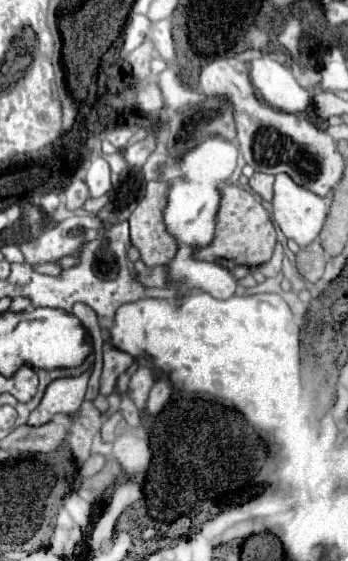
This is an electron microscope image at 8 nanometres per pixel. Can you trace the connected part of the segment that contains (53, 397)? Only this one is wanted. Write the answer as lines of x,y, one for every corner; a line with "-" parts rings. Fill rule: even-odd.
91,370
83,372
81,376
69,376
69,378
57,378
53,380
41,404
31,412
29,424
39,426
49,422
55,414
73,414
79,410
85,390
87,390
87,380
89,380

